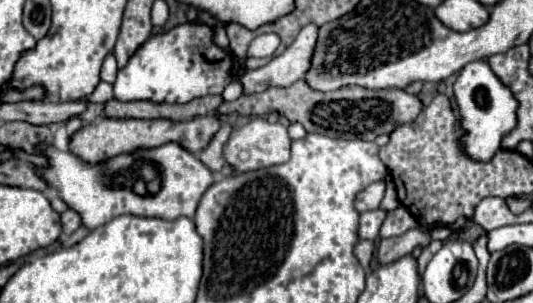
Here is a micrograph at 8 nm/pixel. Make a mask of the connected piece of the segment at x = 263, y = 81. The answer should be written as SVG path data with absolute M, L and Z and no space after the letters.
M308 24L300 30L292 46L286 48L284 54L272 58L266 66L258 70L248 70L240 82L244 84L244 92L262 92L272 86L290 86L306 76L306 70L310 68L310 58L314 54L318 38L318 26Z

